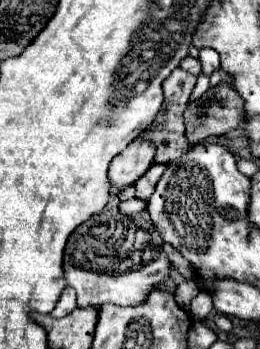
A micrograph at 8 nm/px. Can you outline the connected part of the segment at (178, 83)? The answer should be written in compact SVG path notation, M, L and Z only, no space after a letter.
M176 68L164 82L162 82L162 90L164 90L164 104L162 110L158 112L158 116L154 118L154 126L150 126L148 130L144 130L144 134L140 134L140 140L148 140L156 146L156 162L172 162L172 160L180 160L188 150L190 144L186 142L186 134L184 134L184 118L182 112L186 110L188 102L190 102L190 94L192 88L196 84L196 78L190 76L186 70Z

